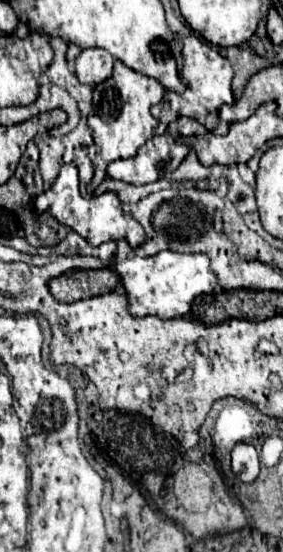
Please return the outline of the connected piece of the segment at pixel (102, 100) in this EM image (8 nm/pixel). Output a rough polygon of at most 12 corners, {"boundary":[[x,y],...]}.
{"boundary":[[116,61],[94,87],[92,165],[134,157],[164,87]]}

